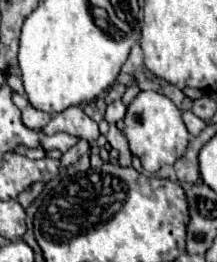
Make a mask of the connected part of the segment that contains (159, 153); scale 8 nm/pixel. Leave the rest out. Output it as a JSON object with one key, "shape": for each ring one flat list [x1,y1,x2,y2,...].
{"shape":[[158,91,138,93,138,97,128,105,124,123,124,135,128,137,130,151,142,161,142,167,150,173,156,173,162,165,174,165,174,161,182,157,186,151,190,133,182,123,180,109]]}

